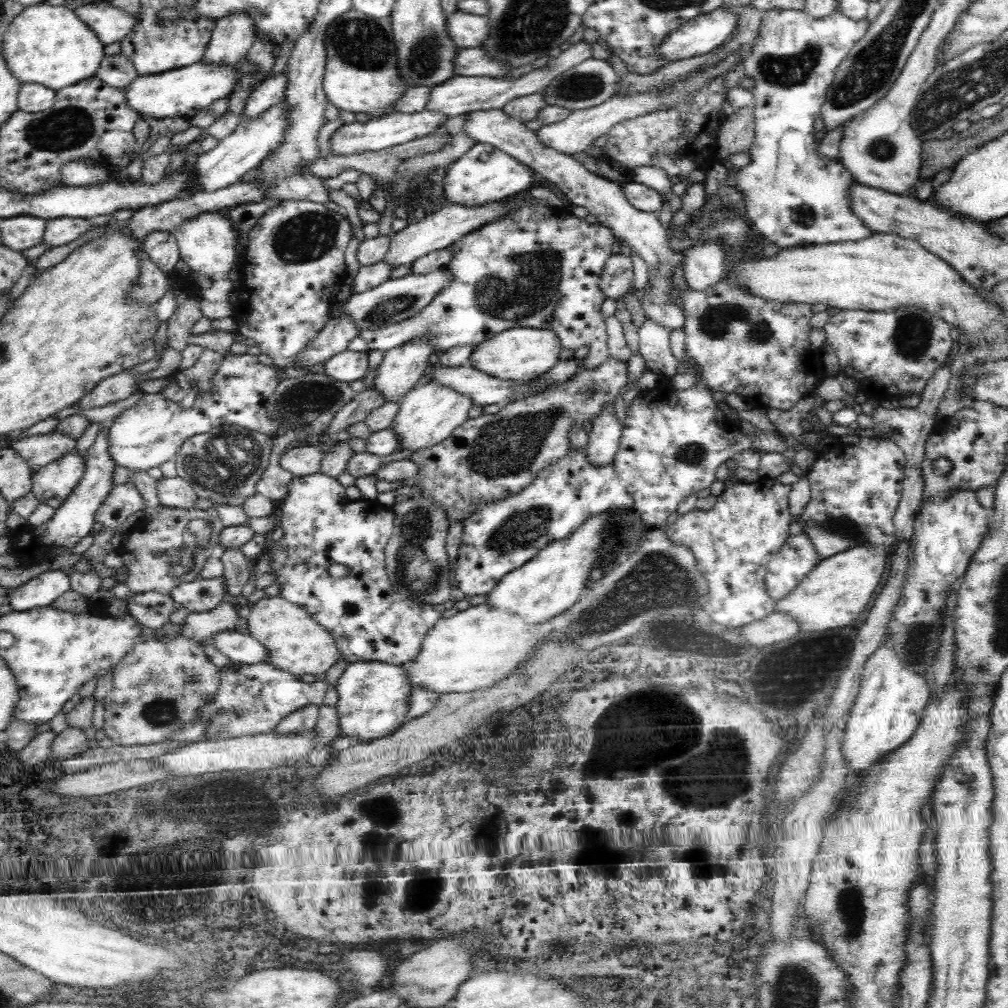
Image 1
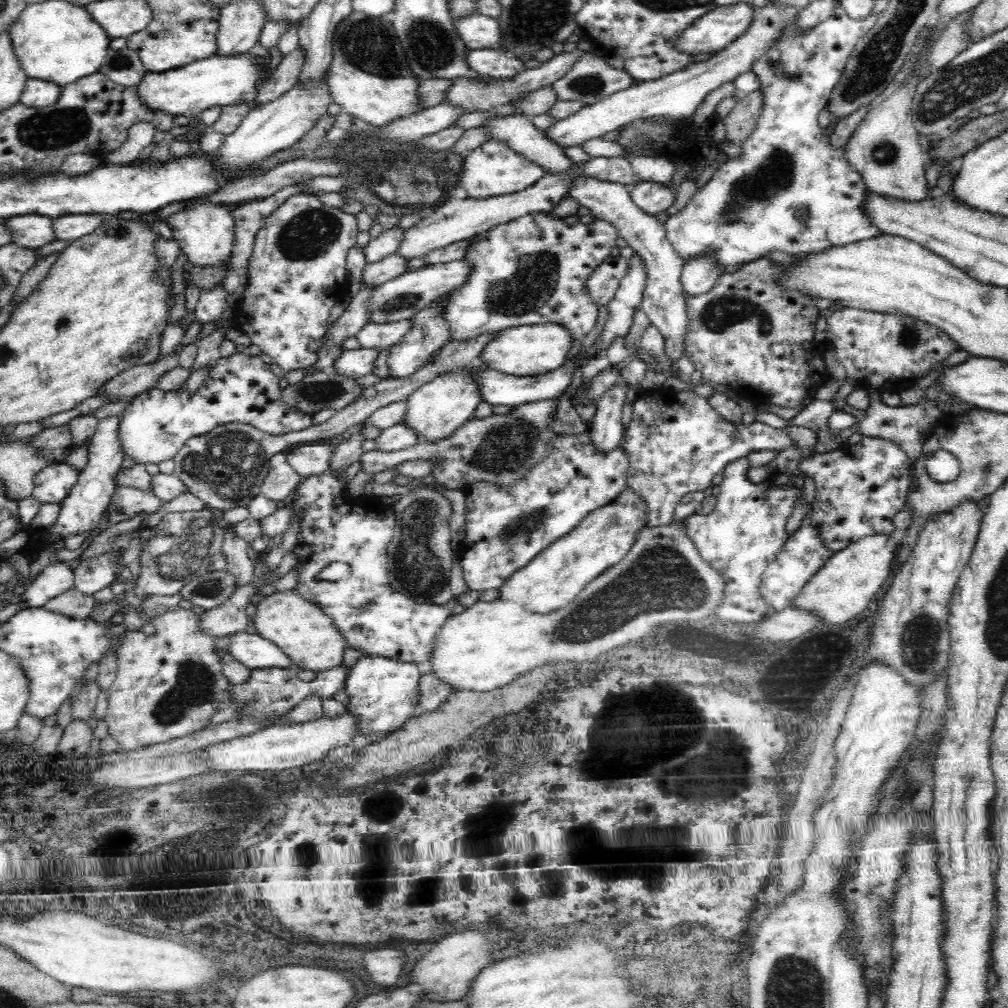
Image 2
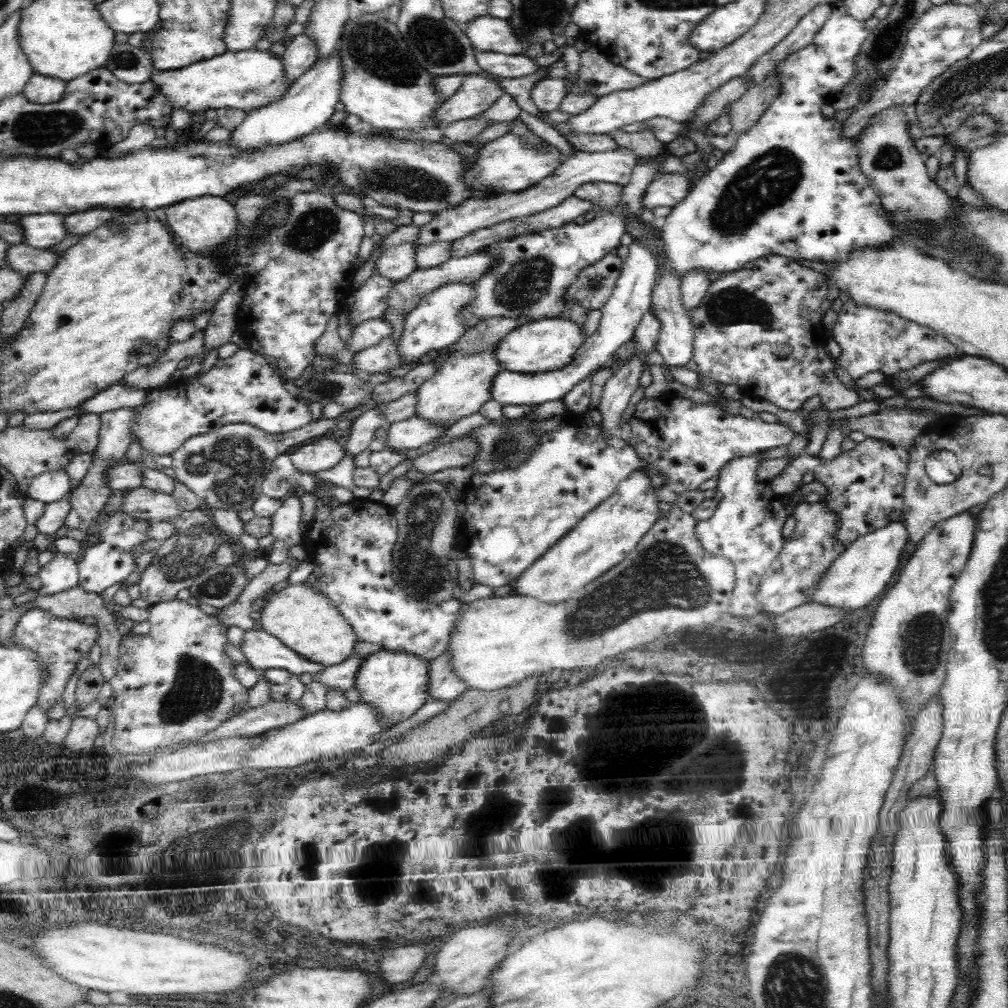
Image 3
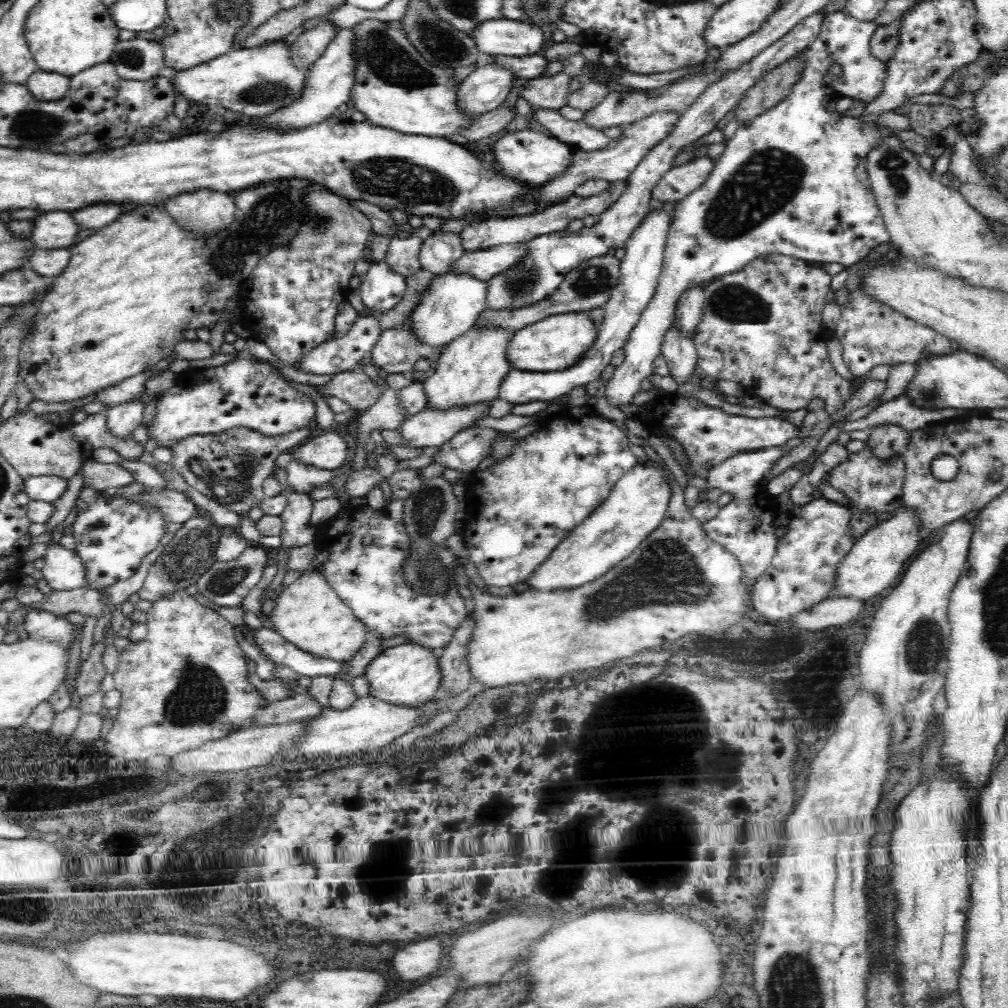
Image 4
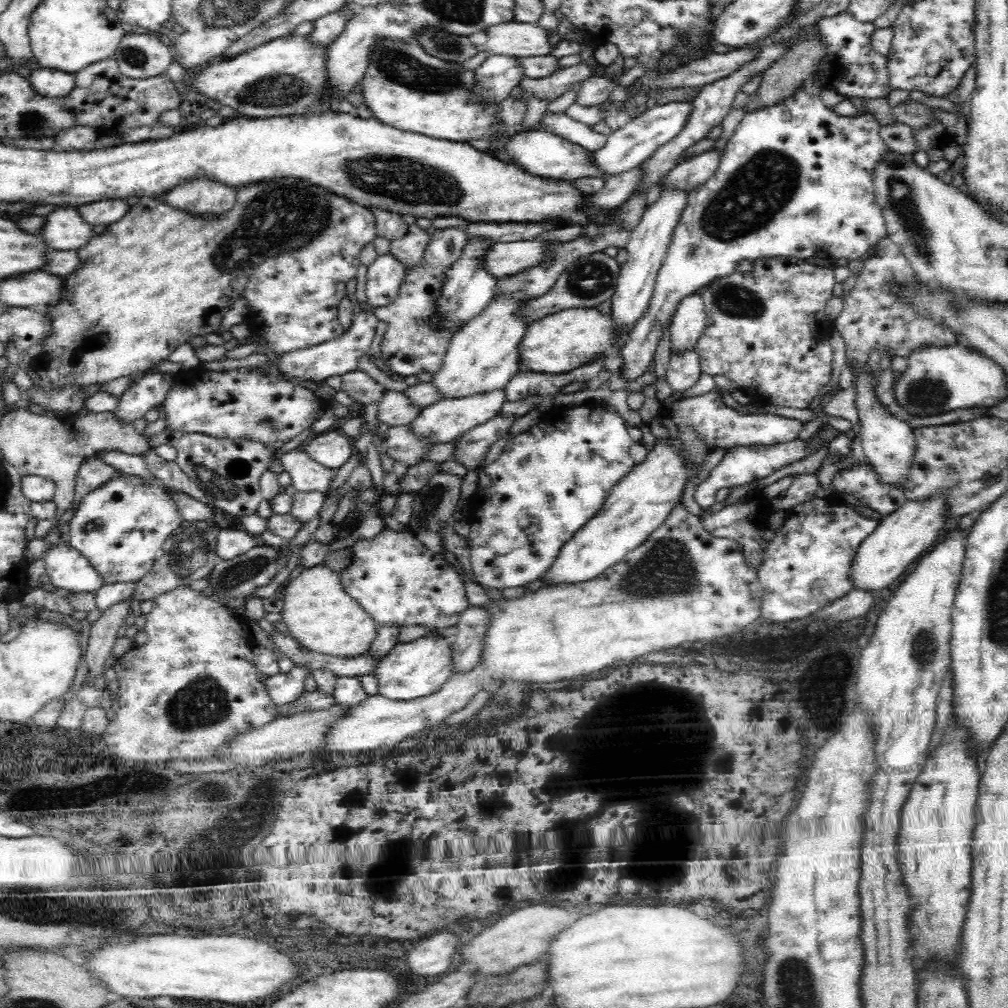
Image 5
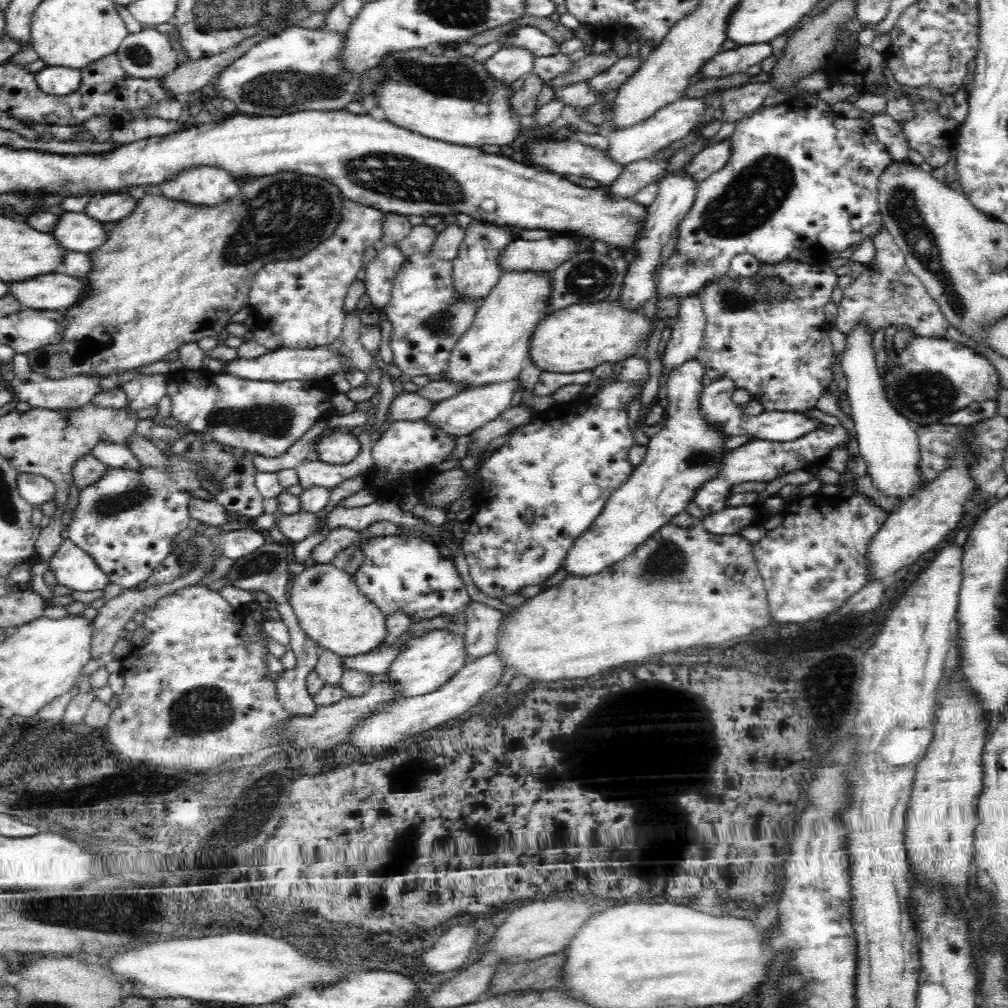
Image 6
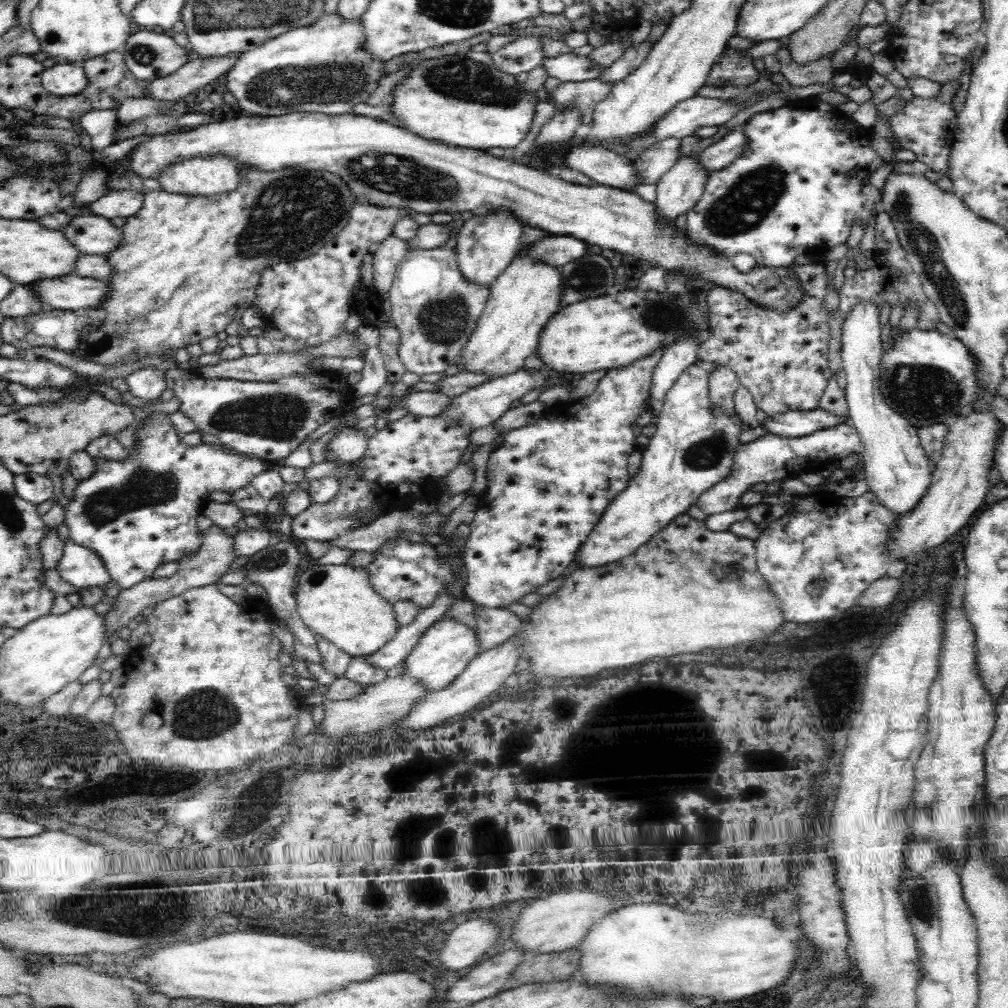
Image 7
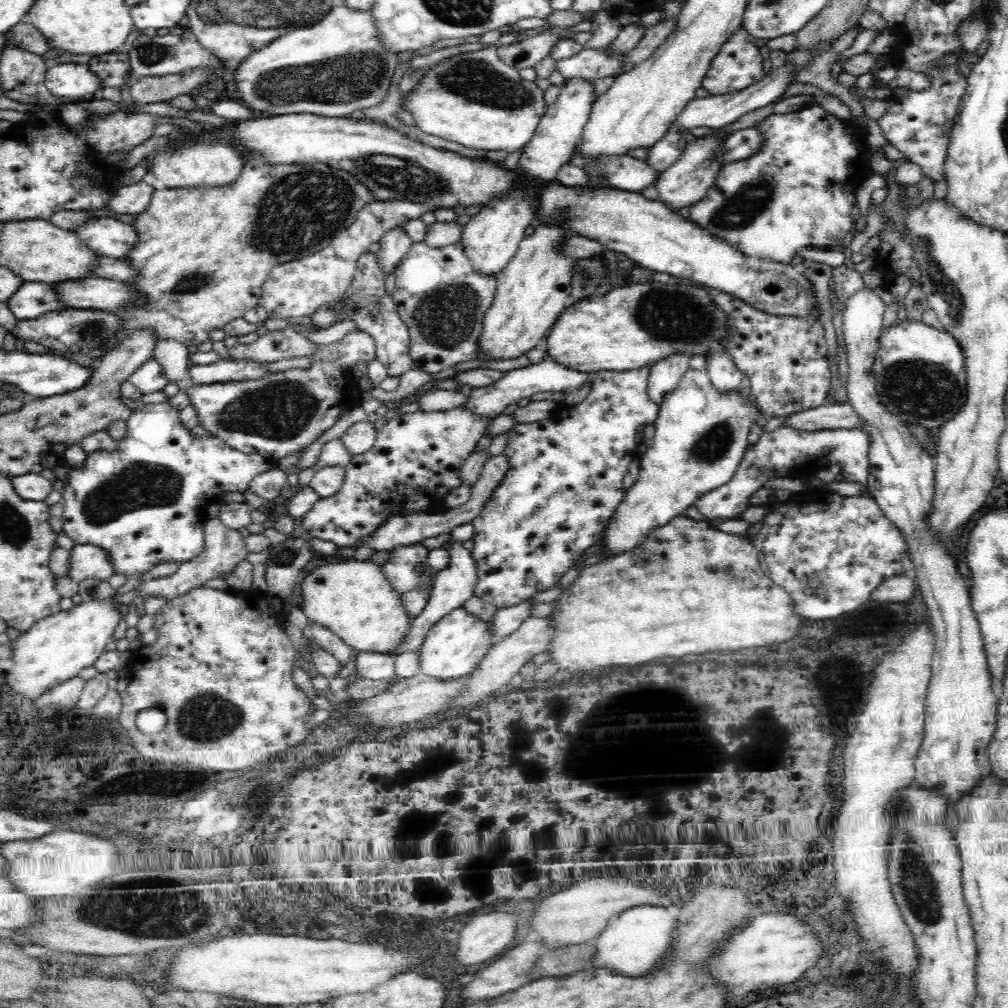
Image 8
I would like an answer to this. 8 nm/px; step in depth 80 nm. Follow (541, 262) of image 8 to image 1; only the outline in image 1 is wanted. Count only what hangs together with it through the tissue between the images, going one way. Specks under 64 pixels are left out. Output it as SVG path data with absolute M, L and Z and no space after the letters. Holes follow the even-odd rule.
M429 381L426 384L418 384L399 402L398 413L390 428L400 446L398 450L402 453L402 459L408 459L404 453L415 453L417 450L430 448L440 441L446 440L452 432L468 419L468 411L472 408L472 399L457 393L455 389L449 389L437 381Z

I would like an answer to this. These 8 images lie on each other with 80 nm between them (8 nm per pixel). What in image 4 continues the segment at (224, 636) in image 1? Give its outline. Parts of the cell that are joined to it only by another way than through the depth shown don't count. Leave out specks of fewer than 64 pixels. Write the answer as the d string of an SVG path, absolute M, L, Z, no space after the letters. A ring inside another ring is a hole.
M268 627L251 630L250 634L259 651L276 665L284 665L300 676L336 676L344 672L345 662L316 657L304 652Z

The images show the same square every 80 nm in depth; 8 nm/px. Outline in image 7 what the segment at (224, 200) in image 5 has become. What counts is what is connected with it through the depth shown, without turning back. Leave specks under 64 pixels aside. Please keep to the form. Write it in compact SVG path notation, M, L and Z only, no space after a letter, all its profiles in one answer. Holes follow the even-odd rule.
M213 154L212 157L191 157L185 161L168 165L161 170L159 176L160 188L169 193L187 194L191 197L211 197L221 193L232 192L240 184L236 161L228 159L223 154Z

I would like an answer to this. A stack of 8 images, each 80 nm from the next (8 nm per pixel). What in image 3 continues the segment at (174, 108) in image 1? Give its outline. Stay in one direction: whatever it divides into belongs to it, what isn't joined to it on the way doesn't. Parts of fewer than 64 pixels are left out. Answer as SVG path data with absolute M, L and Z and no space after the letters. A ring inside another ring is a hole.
M252 48L240 52L226 51L179 70L154 71L148 80L167 97L172 110L183 109L192 115L209 108L239 108L247 113L255 111L282 98L291 84L286 77L282 59L275 58L269 50L261 52Z

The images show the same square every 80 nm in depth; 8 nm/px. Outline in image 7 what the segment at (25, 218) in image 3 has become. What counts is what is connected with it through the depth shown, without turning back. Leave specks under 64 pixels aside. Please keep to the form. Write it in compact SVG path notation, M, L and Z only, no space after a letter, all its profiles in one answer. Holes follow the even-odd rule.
M92 214L70 216L64 230L60 231L79 249L81 254L105 256L118 248L122 242L122 229L112 225L110 220Z

